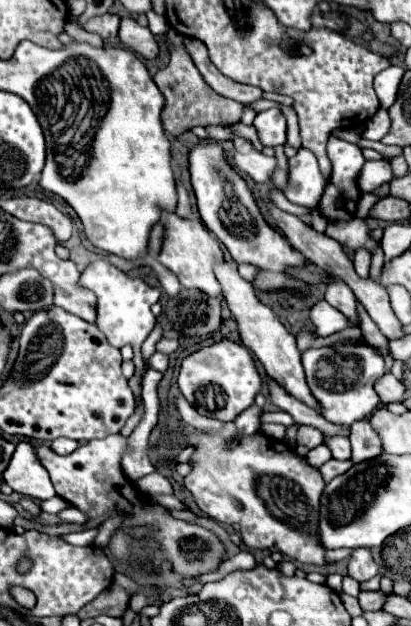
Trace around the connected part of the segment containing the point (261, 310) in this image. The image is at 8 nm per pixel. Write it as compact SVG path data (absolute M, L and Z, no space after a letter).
M223 263L215 267L215 275L223 287L223 297L229 303L229 309L239 325L239 335L241 335L241 343L253 351L253 355L263 363L267 375L277 381L287 393L291 393L295 399L299 399L301 403L309 405L311 409L321 413L321 405L319 401L313 397L313 393L309 391L309 385L305 381L305 373L303 373L303 365L301 365L301 353L295 345L295 337L283 327L283 323L277 319L277 315L263 305L255 293L253 293L253 285L247 283L239 273L237 273L237 265L235 263Z

